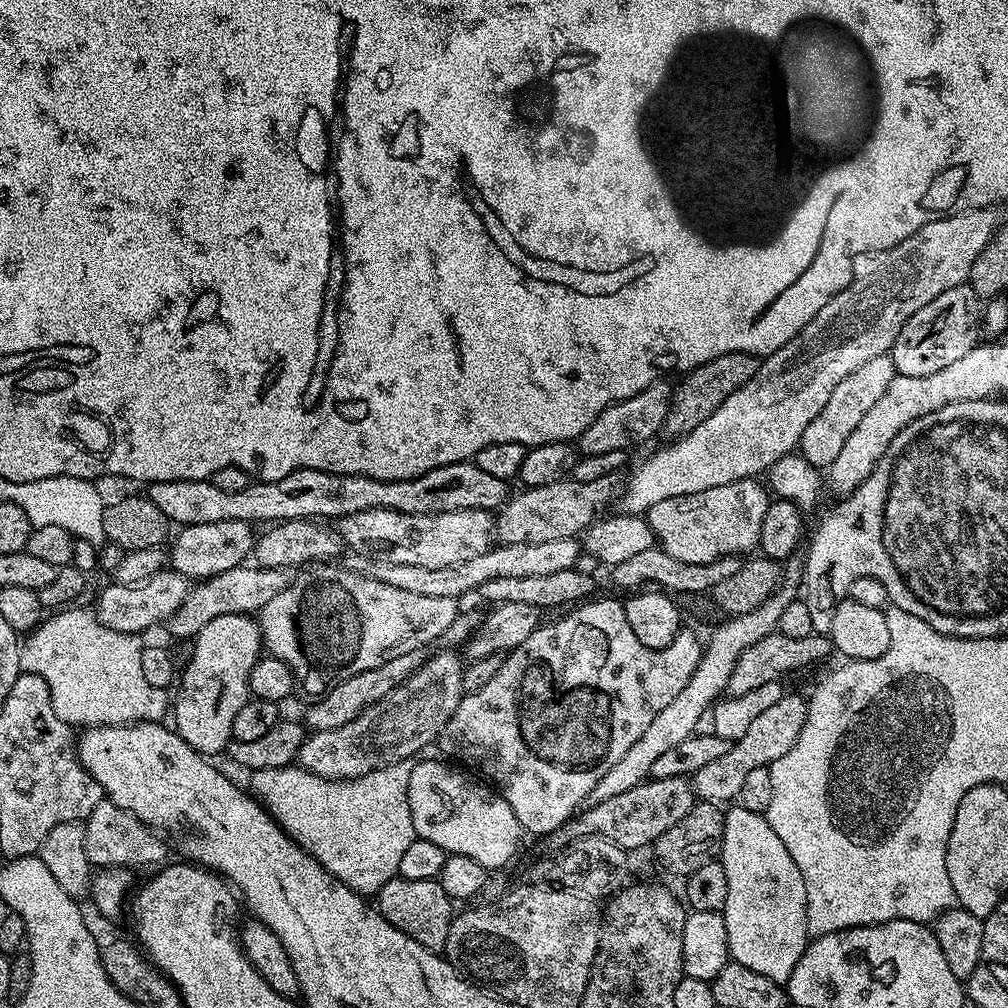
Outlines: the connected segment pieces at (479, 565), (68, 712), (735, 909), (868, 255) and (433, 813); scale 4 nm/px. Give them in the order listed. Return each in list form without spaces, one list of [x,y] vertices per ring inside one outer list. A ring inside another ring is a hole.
[[[554,538],[550,542],[538,542],[537,544],[527,544],[518,542],[517,544],[500,544],[489,548],[486,554],[478,554],[478,558],[473,558],[471,562],[458,562],[458,566],[441,566],[439,570],[430,570],[426,566],[406,566],[405,564],[395,564],[394,562],[382,562],[381,560],[371,560],[369,556],[353,555],[350,567],[354,572],[361,572],[364,576],[374,578],[378,582],[386,582],[386,586],[395,586],[398,590],[410,590],[410,594],[423,594],[430,598],[463,598],[467,592],[475,593],[490,578],[531,578],[541,574],[554,574],[558,570],[570,570],[575,566],[575,560],[582,551],[582,544],[576,538]]]
[[[80,607],[55,611],[27,635],[20,647],[21,671],[38,674],[46,682],[54,714],[70,726],[163,721],[170,710],[170,696],[167,689],[150,686],[143,675],[144,638],[112,630],[93,609]]]
[[[732,806],[724,812],[724,833],[718,859],[726,870],[726,906],[722,915],[726,922],[729,957],[774,982],[787,985],[794,966],[798,966],[810,943],[806,922],[806,886],[798,866],[794,866],[794,858],[790,858],[790,850],[782,846],[782,838],[774,834],[761,813]]]
[[[970,208],[967,212],[954,212],[943,216],[940,220],[922,226],[910,238],[898,242],[898,246],[863,252],[852,260],[852,281],[798,333],[786,346],[782,346],[774,354],[760,360],[760,369],[742,386],[742,390],[734,390],[702,426],[690,430],[679,437],[669,448],[660,448],[653,456],[642,461],[632,472],[628,485],[623,485],[623,511],[628,514],[647,513],[650,506],[657,502],[666,502],[666,498],[698,494],[702,490],[710,490],[714,486],[726,486],[730,482],[760,478],[775,466],[782,458],[793,455],[800,447],[802,430],[818,418],[822,406],[834,394],[834,386],[846,378],[846,374],[854,374],[858,366],[870,362],[870,358],[887,356],[892,351],[894,342],[902,330],[902,326],[926,302],[938,298],[946,290],[965,283],[970,274],[970,266],[974,266],[974,258],[982,254],[982,250],[990,242],[992,233],[998,227],[997,209]]]
[[[424,760],[421,764],[416,762],[412,765],[408,801],[417,837],[426,842],[434,842],[434,846],[442,846],[445,854],[466,854],[486,869],[495,870],[502,867],[519,850],[520,836],[522,837],[520,823],[518,818],[514,818],[514,810],[510,810],[510,802],[506,802],[503,795],[487,783],[479,784],[478,781],[471,780],[466,773],[459,772],[458,769],[443,764],[448,762],[440,760]]]

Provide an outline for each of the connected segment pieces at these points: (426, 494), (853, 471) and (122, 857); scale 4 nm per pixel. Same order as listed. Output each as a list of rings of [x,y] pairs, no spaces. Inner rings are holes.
[[[463,460],[438,466],[418,478],[405,480],[379,480],[369,476],[334,474],[326,470],[303,468],[294,470],[294,474],[286,474],[286,478],[250,482],[246,490],[237,490],[234,494],[227,490],[218,490],[218,486],[207,479],[154,482],[147,485],[146,495],[176,526],[198,526],[202,522],[227,520],[247,520],[260,526],[265,522],[282,520],[324,522],[329,519],[327,516],[339,518],[375,508],[389,508],[402,514],[446,514],[450,510],[486,510],[495,513],[508,503],[508,488],[509,481],[494,478],[490,473],[478,470],[475,462]]]
[[[977,343],[970,354],[957,358],[951,366],[945,366],[934,374],[926,374],[922,378],[896,375],[894,382],[890,382],[886,394],[878,398],[877,404],[872,407],[862,422],[850,433],[850,439],[842,445],[838,458],[826,470],[826,484],[840,494],[852,492],[874,470],[874,466],[886,454],[890,442],[894,442],[901,430],[910,426],[918,418],[926,414],[934,414],[942,410],[942,406],[950,406],[954,402],[974,402],[986,400],[993,395],[996,388],[995,360],[1003,354],[1004,348],[998,344]]]
[[[105,798],[98,806],[94,806],[83,825],[86,854],[92,866],[137,870],[136,868],[144,868],[147,864],[160,866],[165,863],[164,855],[167,854],[168,848],[156,837],[159,836],[157,829],[143,824],[137,816],[122,810],[122,806],[112,800]]]

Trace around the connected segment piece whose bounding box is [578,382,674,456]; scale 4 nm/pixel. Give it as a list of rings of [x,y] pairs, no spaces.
[[[657,382],[646,386],[638,394],[634,394],[625,400],[619,400],[617,404],[612,404],[582,434],[578,437],[578,448],[583,455],[606,454],[610,450],[631,450],[639,444],[644,444],[657,431],[661,431],[668,413],[668,401],[672,398],[673,385],[668,382]]]

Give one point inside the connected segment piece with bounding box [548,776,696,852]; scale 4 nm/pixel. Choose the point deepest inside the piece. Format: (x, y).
(636, 818)

